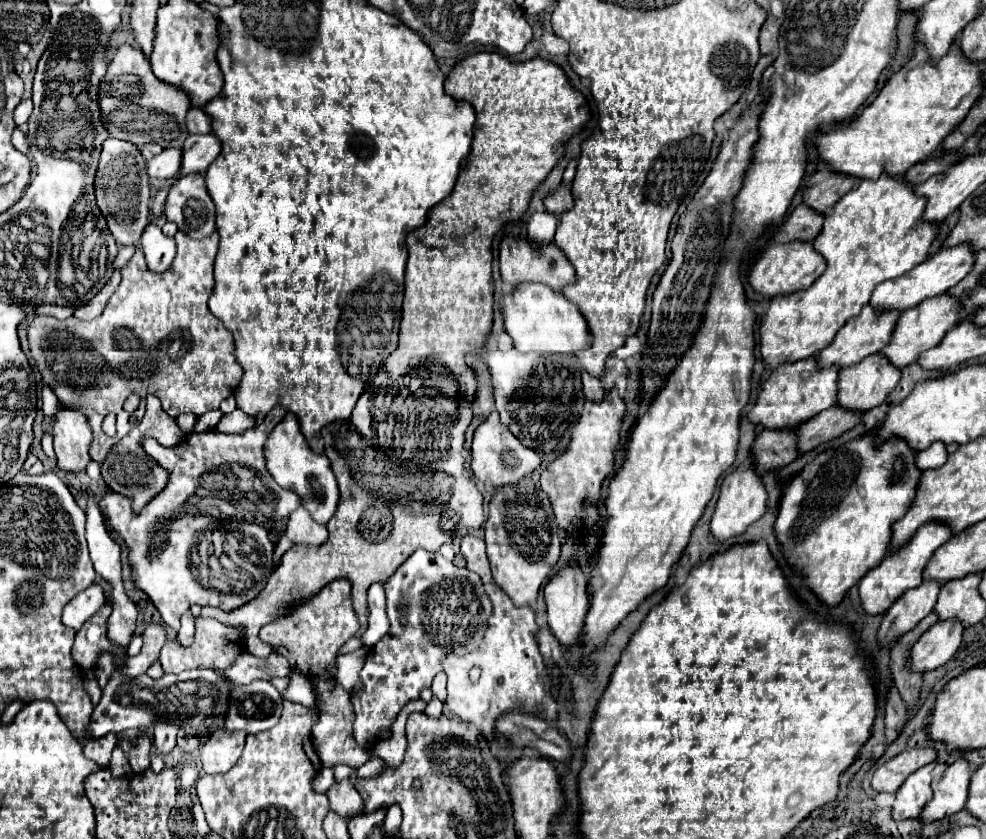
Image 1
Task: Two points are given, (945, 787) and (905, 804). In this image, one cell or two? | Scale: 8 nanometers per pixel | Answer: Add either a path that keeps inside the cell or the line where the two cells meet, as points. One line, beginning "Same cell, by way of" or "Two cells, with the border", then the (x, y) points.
Two cells, with the border (919, 818), (920, 814), (924, 811), (924, 808), (927, 807), (928, 802), (932, 801), (932, 780), (933, 775), (935, 773)

